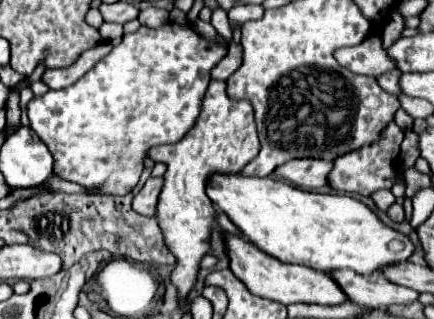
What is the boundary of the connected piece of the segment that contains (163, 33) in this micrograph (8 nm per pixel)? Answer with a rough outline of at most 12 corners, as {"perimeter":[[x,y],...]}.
{"perimeter":[[124,34],[27,104],[53,174],[129,194],[195,126],[223,44]]}

